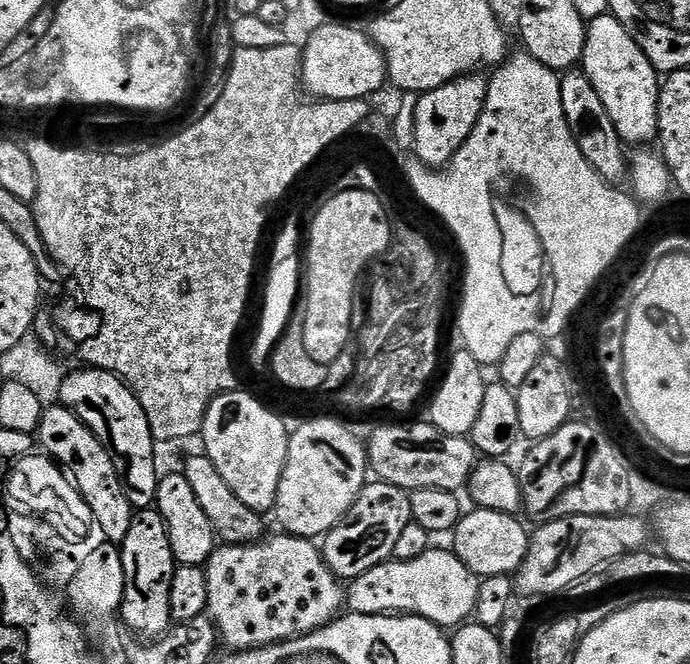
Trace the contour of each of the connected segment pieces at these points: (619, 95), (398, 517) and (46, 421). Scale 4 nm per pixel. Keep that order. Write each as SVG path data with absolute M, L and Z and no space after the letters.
M599 16L587 21L586 46L582 71L590 78L598 98L602 98L614 130L618 130L621 140L628 146L648 146L659 137L658 98L660 97L661 77L656 67L646 58L646 54L634 42L634 38L618 22L615 16Z
M369 482L358 494L354 506L340 519L338 526L323 537L322 551L328 569L341 582L356 580L366 570L393 559L392 551L402 530L413 523L410 510L410 495L398 486L383 482Z
M48 406L44 409L38 429L38 444L41 444L45 448L41 449L71 477L78 490L84 489L84 495L88 497L88 502L92 504L95 513L95 527L104 536L105 541L119 546L124 543L126 534L130 534L130 522L134 515L130 498L126 498L126 490L120 481L120 471L114 466L112 456L109 454L108 449L102 446L100 439L70 409L63 406L55 407Z

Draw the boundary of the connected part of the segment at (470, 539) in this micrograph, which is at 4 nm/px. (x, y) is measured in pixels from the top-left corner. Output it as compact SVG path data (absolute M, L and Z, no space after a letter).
M473 507L471 511L465 511L461 515L460 525L455 528L454 535L451 537L453 538L451 547L456 557L466 562L468 569L481 578L512 576L519 572L528 554L529 529L524 529L517 517L498 514L498 510Z

